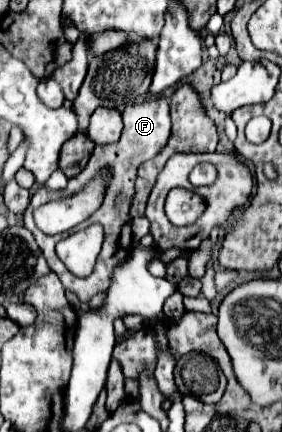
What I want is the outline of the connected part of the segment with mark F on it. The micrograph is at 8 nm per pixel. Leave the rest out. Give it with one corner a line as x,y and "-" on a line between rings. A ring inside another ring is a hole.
154,97
154,99
150,99
150,101
126,105
122,117
124,117
122,137
120,137
116,143
110,143
110,145
96,145
96,147
94,147
94,153
92,153
92,157
90,157
90,161
88,161
88,165
86,165
76,177
72,177
72,179
68,181
66,189
62,189
64,195
70,195
70,193
74,195
74,193
80,191
80,189
90,181
90,177
94,177
104,165
110,165
110,167
112,167
112,183
110,183
110,187
108,187
108,193
106,193
104,203
100,205
100,209
98,209
94,215
90,215
90,219
86,219
86,221
82,223
82,227
88,227
88,225
92,225
92,223
100,223
100,225
104,227
104,245
102,245
102,253
100,253
100,257
98,257
98,261
96,261
96,267
94,267
92,275
88,275
88,277
84,277
84,279
72,275
72,273
64,267
64,263
58,259
58,255
56,255
56,251
54,251
54,247
56,247
56,243
58,243
56,235
40,233
38,227
34,225
32,209
36,209
38,205
42,205
42,203
46,203
46,201
50,201
50,199
60,197
60,191
50,191
50,189
46,189
46,187
36,189
36,193
32,195
30,205
28,205
30,209
26,209
26,213
24,213
24,225
34,233
36,243
38,243
38,247
42,249
42,253
44,253
44,257
46,257
46,261
48,261
48,267
60,277
64,289
76,293
78,299
80,299
84,305
86,305
96,293
104,291
104,287
110,285
110,271
112,271
118,263
122,263
124,257
130,255
130,247
132,247
132,245
130,245
130,239
124,243
124,233
126,233
126,237
128,237
130,223
132,223
132,217
130,217
128,209
130,209
130,199
134,197
136,169
140,167
142,161
152,159
154,155
158,155
158,151
162,151
162,147
166,145
166,139
170,137
170,107
168,107
168,99
166,99
166,97
-
120,237
122,237
122,253
118,253
118,241
120,241

